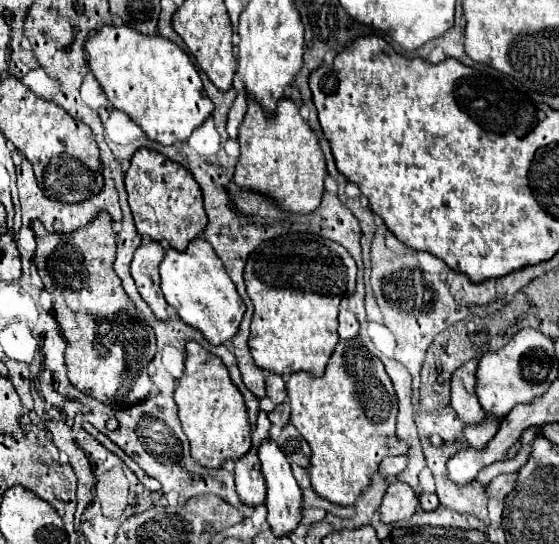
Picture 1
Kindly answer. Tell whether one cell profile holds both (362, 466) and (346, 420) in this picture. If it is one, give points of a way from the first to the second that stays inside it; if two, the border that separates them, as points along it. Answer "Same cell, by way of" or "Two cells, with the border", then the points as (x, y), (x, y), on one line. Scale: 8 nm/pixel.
Same cell, by way of (360, 450)

